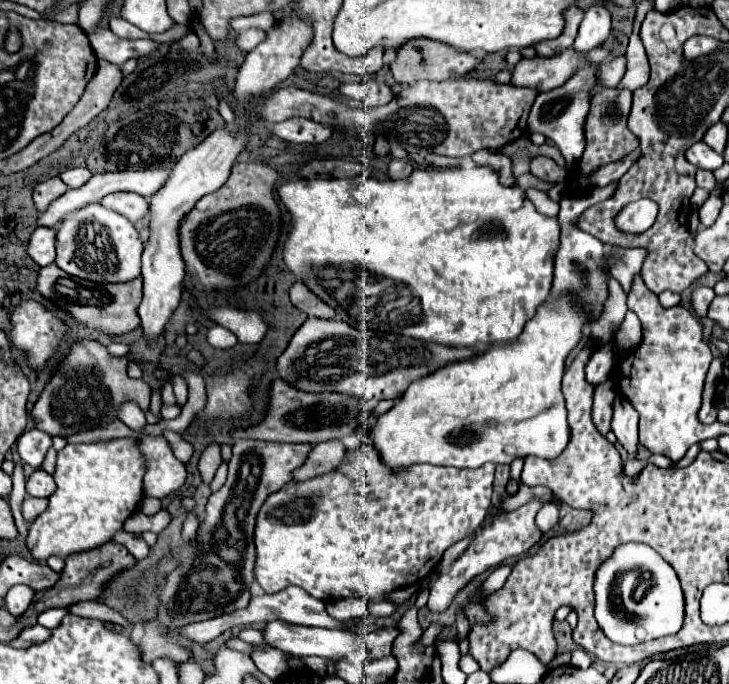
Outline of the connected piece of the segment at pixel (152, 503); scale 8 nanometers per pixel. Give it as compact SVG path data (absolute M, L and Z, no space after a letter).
M143 498L139 511L147 516L152 516L162 509L162 502L159 498Z

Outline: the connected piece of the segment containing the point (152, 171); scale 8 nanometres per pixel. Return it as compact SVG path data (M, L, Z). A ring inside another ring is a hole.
M151 166L151 168L143 168L143 170L117 170L117 172L95 174L85 186L81 186L77 190L67 190L43 214L39 214L39 226L57 228L57 224L63 222L65 214L69 214L73 210L79 210L81 206L87 206L87 204L93 204L93 202L101 202L103 196L113 194L113 192L135 192L135 194L141 194L141 196L149 198L149 196L155 194L155 190L161 188L161 182L165 182L165 178L169 178L169 168L163 168L163 166Z

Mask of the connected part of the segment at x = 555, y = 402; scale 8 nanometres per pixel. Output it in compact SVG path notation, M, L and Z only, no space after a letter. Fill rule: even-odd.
M559 298L551 304L541 304L537 314L525 324L525 330L523 334L517 338L515 344L509 344L509 346L491 346L487 352L475 356L475 358L469 358L469 360L463 360L463 362L455 362L455 364L449 364L425 378L419 378L415 380L401 396L401 400L389 410L385 412L383 416L377 418L375 426L369 428L369 436L371 436L371 444L375 446L375 450L379 450L379 456L381 456L381 462L393 472L403 472L407 470L409 466L415 466L415 464L433 464L433 466L455 466L455 468L477 468L485 462L491 462L491 464L511 464L515 458L519 456L539 456L539 458L555 458L563 452L563 448L567 446L569 442L569 426L567 426L567 410L565 410L565 402L563 402L563 394L561 394L561 376L563 376L563 364L565 364L565 356L577 346L577 342L581 340L581 328L583 324L587 322L587 316L575 308L567 298Z

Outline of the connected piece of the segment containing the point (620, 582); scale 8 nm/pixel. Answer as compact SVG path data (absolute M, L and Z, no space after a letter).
M645 544L619 546L597 570L595 618L605 636L627 646L679 632L683 624L683 592L675 570Z

